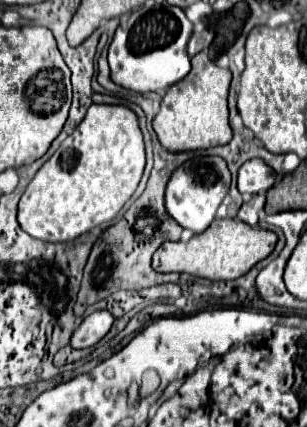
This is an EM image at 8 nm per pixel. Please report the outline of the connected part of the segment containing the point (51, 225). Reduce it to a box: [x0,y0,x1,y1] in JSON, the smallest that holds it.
[19,104,145,242]

